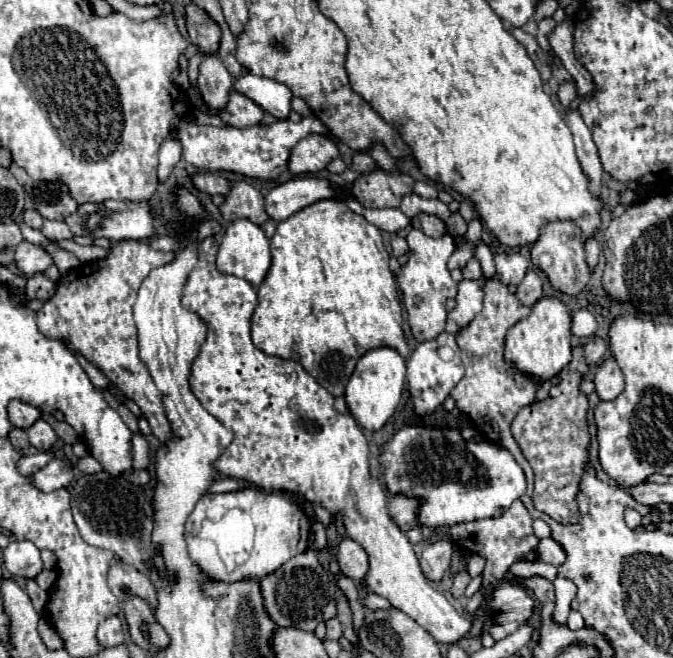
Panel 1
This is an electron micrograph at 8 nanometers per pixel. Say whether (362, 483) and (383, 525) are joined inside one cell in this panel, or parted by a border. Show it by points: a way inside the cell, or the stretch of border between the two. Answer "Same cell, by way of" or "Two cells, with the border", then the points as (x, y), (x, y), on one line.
Same cell, by way of (365, 506)

